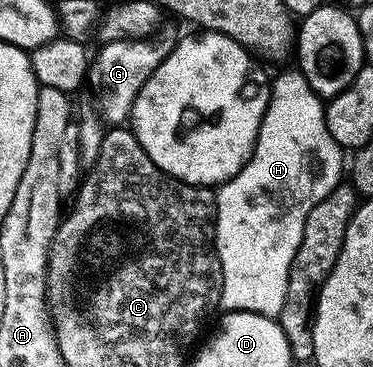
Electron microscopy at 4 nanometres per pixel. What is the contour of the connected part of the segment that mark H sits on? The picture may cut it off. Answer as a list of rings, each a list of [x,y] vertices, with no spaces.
[[[291,69],[291,71],[280,72],[275,79],[273,76],[270,83],[270,100],[264,109],[264,117],[260,125],[260,133],[256,137],[256,145],[254,146],[252,157],[240,169],[240,173],[236,173],[236,177],[232,177],[227,183],[221,184],[216,191],[218,216],[214,222],[214,244],[218,250],[220,265],[222,266],[222,302],[220,307],[223,312],[247,311],[248,313],[260,313],[261,315],[277,317],[280,309],[284,309],[284,297],[288,293],[288,273],[292,269],[292,257],[296,257],[296,249],[304,237],[304,221],[308,217],[310,210],[316,205],[320,205],[320,201],[324,201],[324,197],[341,183],[344,175],[342,155],[344,155],[344,149],[328,132],[323,96],[316,94],[312,89],[312,85],[308,85],[304,73],[297,69]]]

